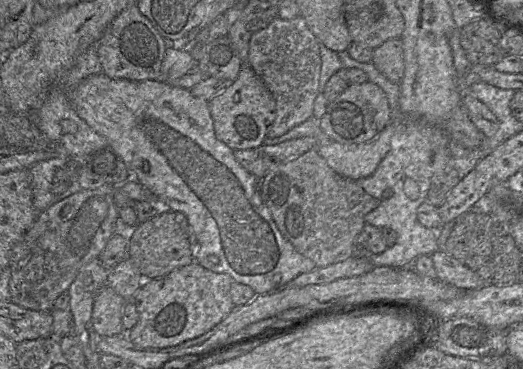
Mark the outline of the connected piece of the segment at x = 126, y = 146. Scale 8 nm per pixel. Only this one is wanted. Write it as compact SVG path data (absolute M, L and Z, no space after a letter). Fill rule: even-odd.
M104 73L81 81L69 98L77 115L104 136L108 146L124 162L128 179L141 184L162 209L186 216L193 260L202 267L230 275L233 281L250 286L256 295L281 289L298 275L316 268L278 230L263 201L260 180L236 161L231 148L216 138L208 101L193 96L189 89L162 80L113 79Z

